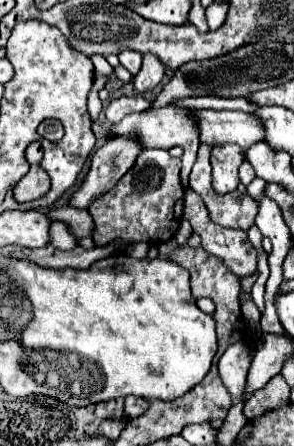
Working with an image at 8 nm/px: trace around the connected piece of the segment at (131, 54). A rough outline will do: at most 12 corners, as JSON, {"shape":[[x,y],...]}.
{"shape":[[125,51],[119,61],[131,75],[141,69],[143,55]]}

